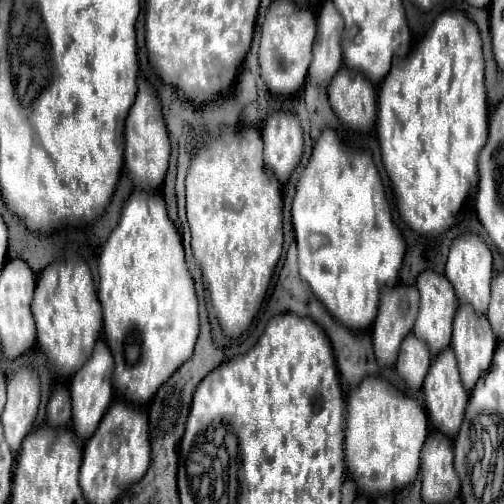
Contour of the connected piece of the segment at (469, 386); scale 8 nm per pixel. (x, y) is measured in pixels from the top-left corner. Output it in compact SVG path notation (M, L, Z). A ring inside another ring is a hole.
M461 304L453 320L451 348L457 358L461 382L465 390L471 392L485 368L489 368L495 352L489 320L485 320L485 316L473 316L473 308Z

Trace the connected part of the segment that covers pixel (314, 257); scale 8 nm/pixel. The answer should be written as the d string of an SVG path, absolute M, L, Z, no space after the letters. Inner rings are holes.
M323 130L297 182L291 211L301 278L343 326L355 332L369 328L377 316L381 288L397 284L405 254L371 156L349 150L333 130Z

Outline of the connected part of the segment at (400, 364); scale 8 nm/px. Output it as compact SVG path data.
M409 334L401 344L399 360L395 366L397 374L403 378L403 382L409 388L421 388L429 364L431 364L431 356L429 352L425 352L425 344L421 344L421 340Z

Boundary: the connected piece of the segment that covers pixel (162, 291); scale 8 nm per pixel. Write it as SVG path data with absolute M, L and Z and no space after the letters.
M133 192L123 210L119 224L109 234L99 256L99 302L103 306L103 334L113 352L113 388L129 404L145 406L153 400L161 384L193 354L199 334L197 296L193 278L189 276L181 236L167 216L167 206L161 194Z

